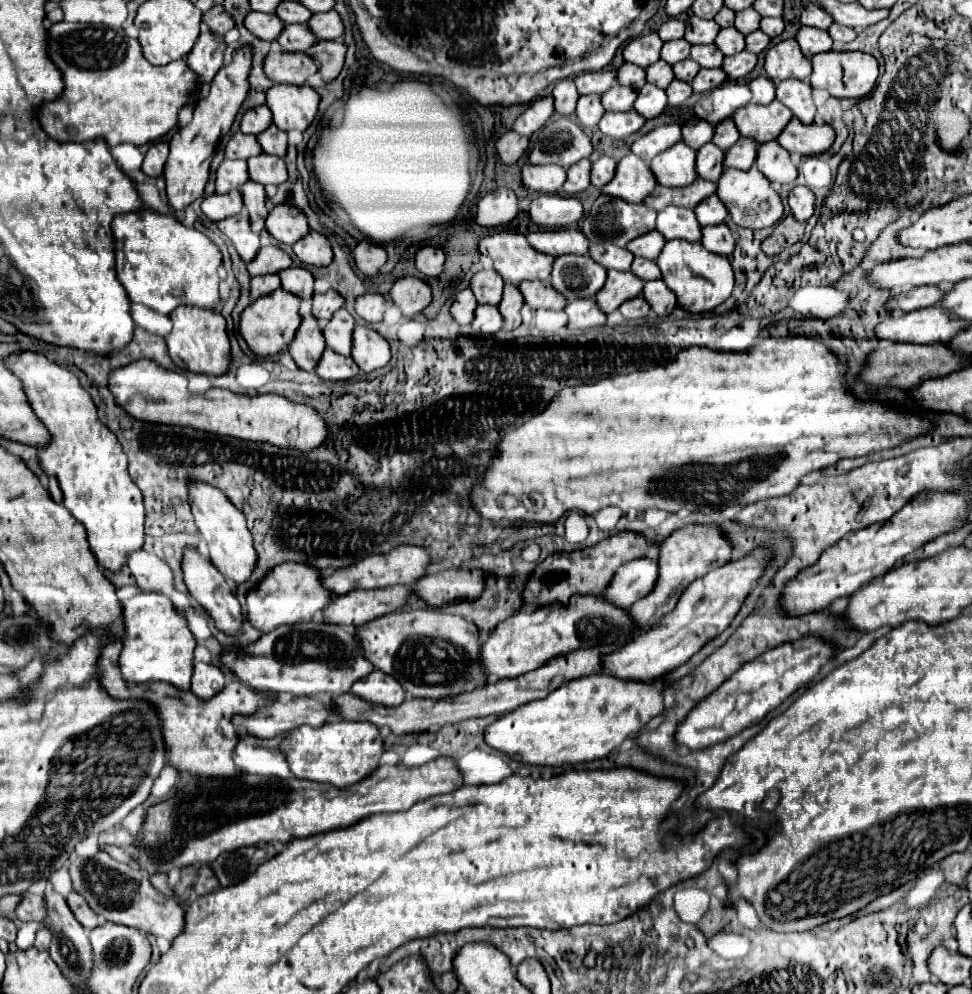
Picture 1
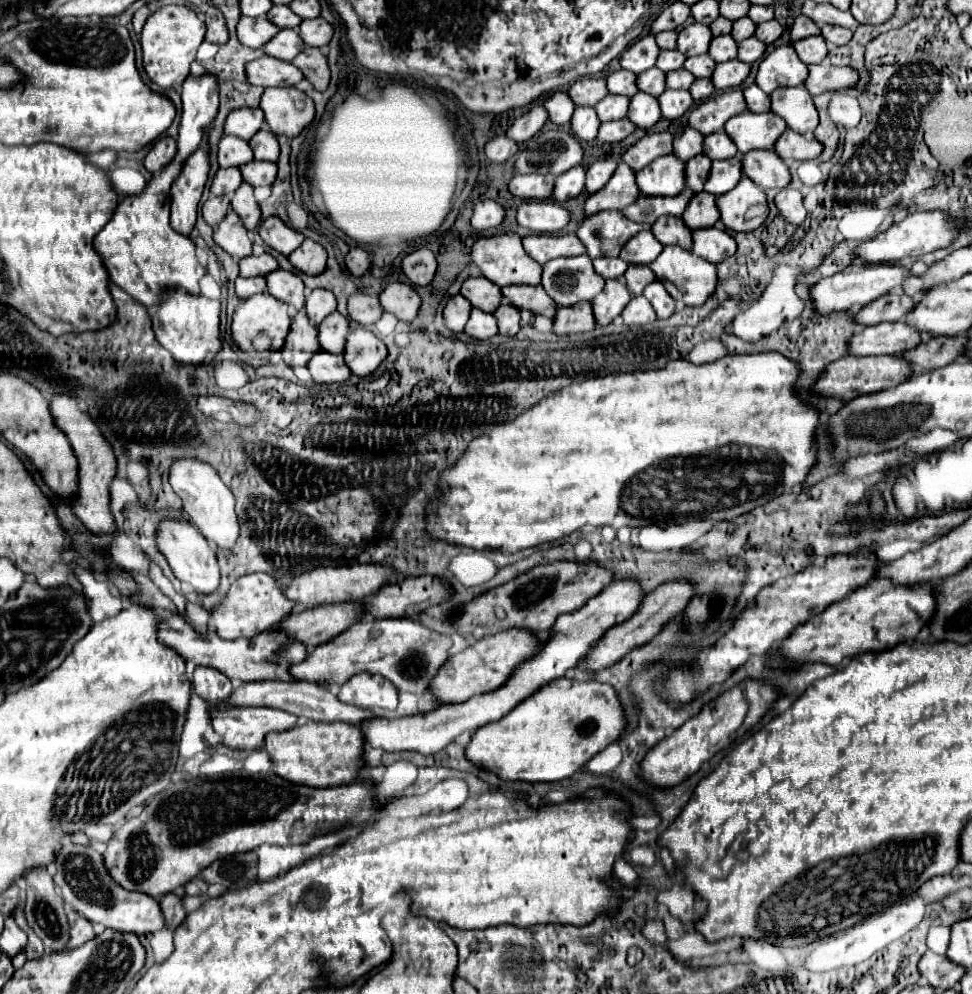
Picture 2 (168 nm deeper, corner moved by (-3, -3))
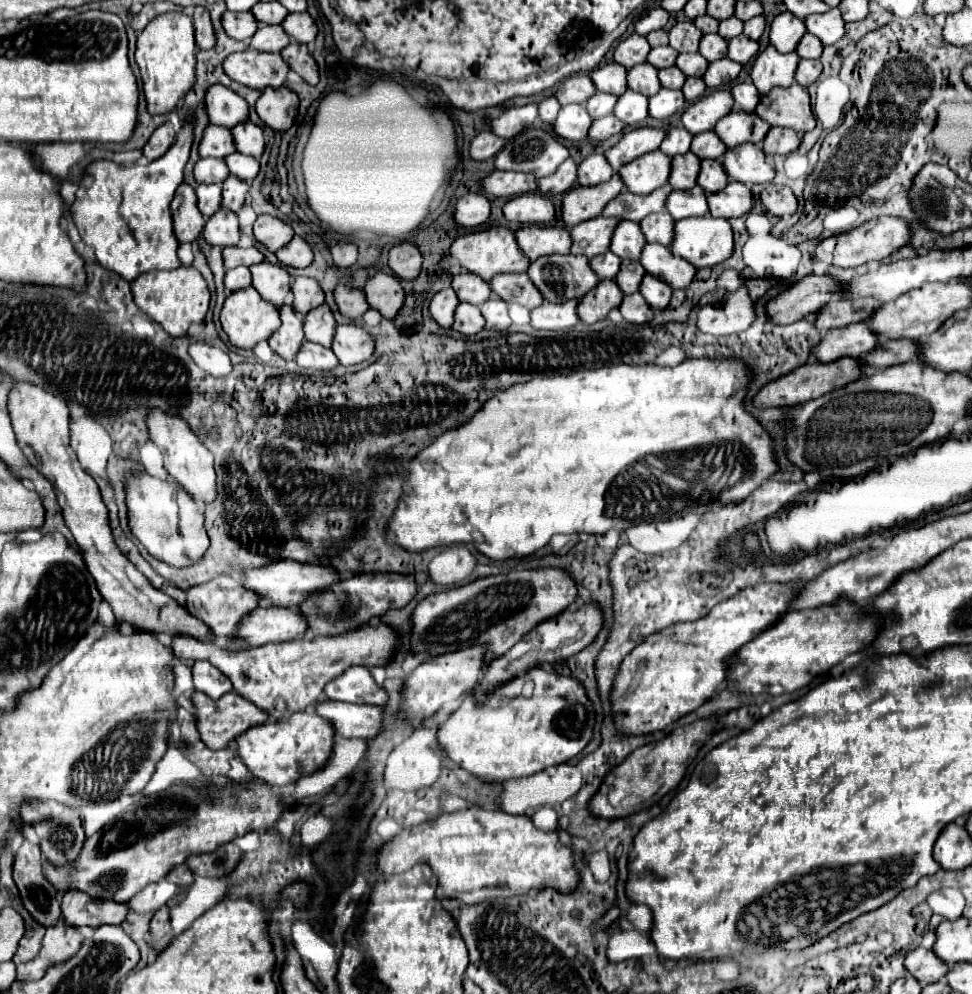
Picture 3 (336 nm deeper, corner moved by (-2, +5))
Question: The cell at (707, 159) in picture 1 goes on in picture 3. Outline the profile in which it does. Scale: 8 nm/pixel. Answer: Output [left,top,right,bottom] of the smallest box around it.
[668,152,700,190]

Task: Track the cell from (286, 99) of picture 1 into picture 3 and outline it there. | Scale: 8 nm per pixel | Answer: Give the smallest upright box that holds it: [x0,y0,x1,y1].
[256,86,298,132]

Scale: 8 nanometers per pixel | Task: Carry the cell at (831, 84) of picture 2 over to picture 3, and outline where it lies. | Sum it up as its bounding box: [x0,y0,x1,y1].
[794,60,822,88]

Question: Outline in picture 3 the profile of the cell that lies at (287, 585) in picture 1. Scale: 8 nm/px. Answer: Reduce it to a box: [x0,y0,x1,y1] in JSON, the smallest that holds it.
[186,576,258,648]

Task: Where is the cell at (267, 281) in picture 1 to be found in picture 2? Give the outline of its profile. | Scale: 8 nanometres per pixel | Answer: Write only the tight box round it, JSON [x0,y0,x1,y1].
[235,276,267,300]

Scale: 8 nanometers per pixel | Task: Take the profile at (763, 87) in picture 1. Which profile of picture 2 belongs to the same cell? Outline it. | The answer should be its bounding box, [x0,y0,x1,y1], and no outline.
[743,84,771,112]

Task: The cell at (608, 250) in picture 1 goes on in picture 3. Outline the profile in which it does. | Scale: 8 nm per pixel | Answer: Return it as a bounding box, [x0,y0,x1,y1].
[590,252,620,280]

